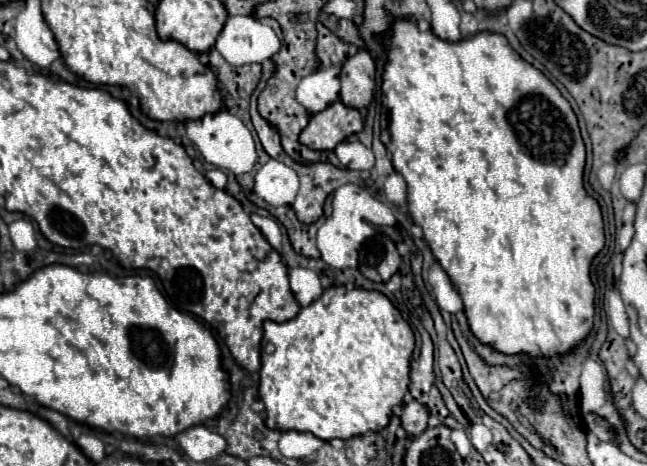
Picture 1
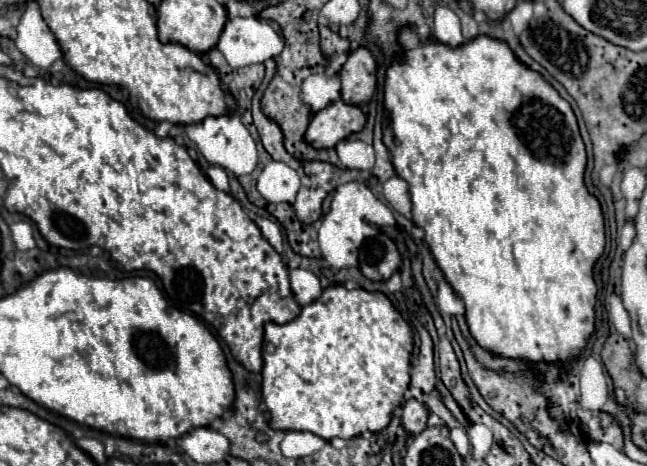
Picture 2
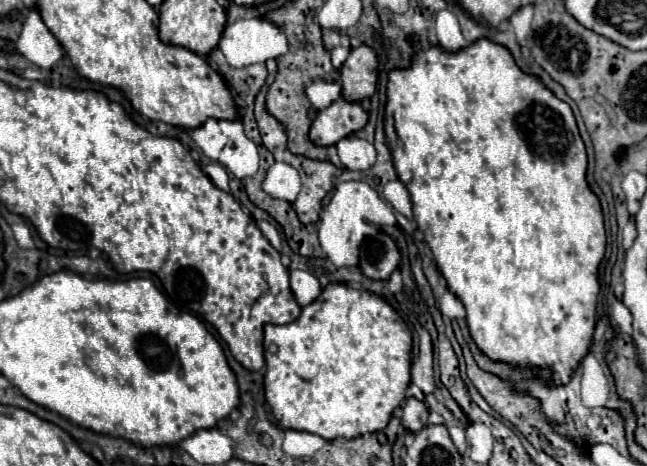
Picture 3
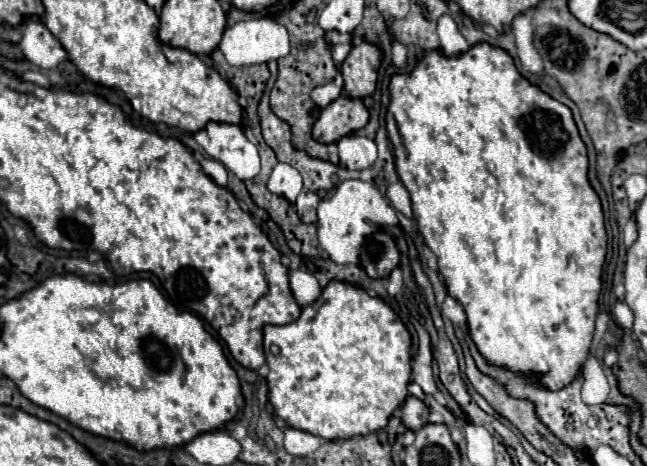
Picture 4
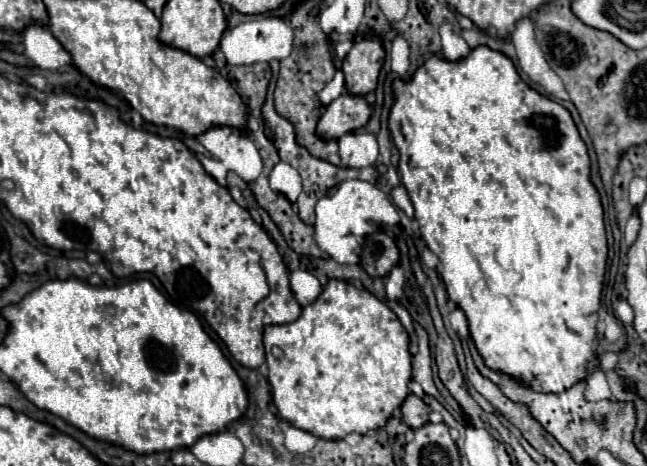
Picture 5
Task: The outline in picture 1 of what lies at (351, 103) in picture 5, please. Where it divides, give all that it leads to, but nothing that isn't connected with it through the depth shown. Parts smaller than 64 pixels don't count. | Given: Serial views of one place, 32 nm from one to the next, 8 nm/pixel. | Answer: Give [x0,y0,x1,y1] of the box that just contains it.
[300,100,364,150]

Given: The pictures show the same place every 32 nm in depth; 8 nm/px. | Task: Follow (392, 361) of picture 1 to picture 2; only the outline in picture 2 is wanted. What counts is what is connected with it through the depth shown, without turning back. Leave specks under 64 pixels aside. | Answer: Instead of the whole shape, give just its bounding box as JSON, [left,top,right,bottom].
[262,284,412,440]

